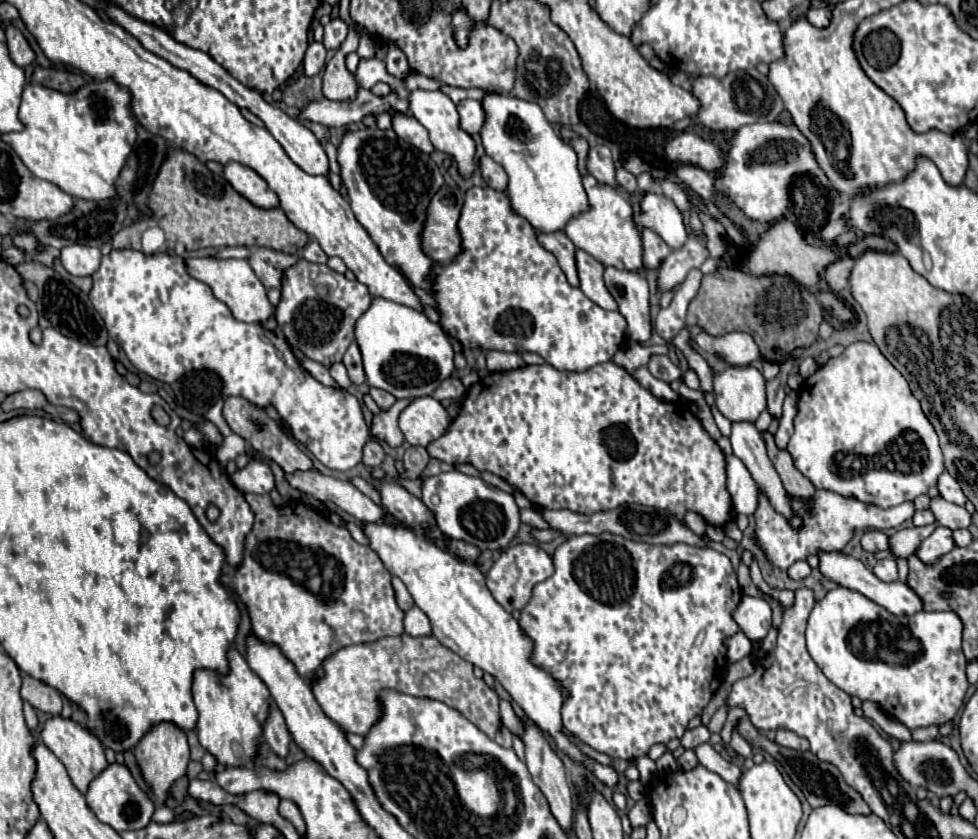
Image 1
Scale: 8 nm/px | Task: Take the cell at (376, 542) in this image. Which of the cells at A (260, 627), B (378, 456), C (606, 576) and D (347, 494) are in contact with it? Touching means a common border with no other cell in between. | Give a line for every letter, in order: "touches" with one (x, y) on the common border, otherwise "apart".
A: touches (380, 560)
B: apart
C: touches (543, 670)
D: touches (373, 522)

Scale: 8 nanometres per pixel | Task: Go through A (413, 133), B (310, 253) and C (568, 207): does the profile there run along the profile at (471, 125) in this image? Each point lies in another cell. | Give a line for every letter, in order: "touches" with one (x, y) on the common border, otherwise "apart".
A: apart
B: apart
C: touches (485, 116)

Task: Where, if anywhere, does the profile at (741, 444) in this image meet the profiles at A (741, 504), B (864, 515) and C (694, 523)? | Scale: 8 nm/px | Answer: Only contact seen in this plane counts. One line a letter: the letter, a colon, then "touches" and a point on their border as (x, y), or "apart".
A: touches (748, 471)
B: touches (773, 505)
C: apart

